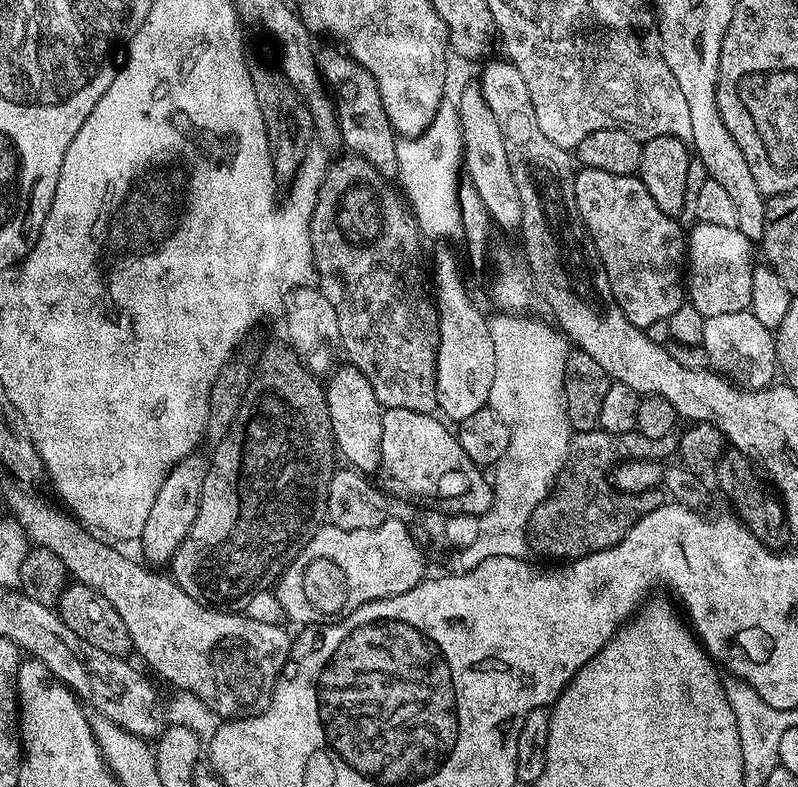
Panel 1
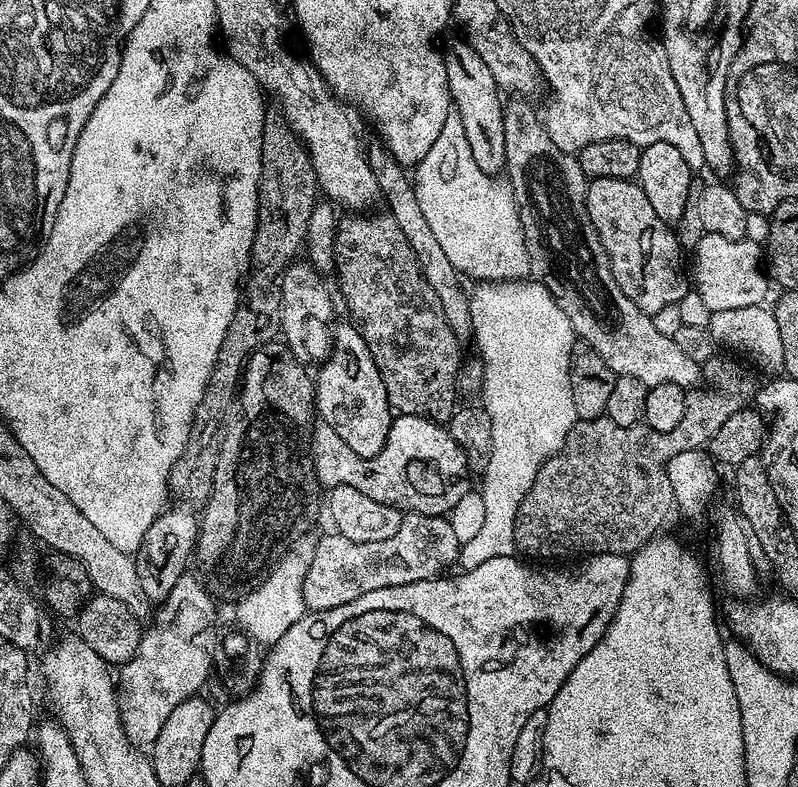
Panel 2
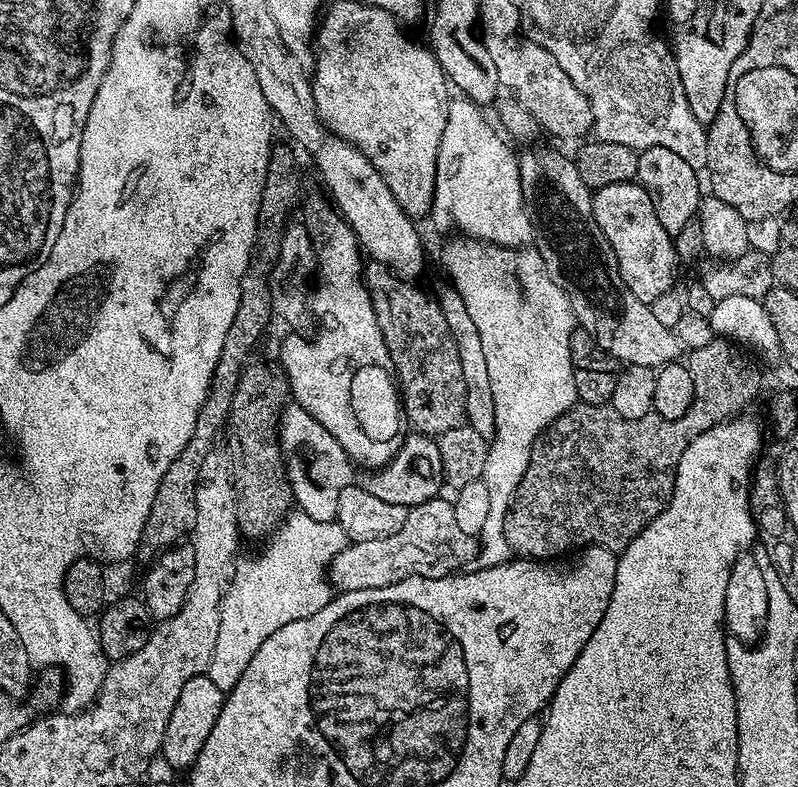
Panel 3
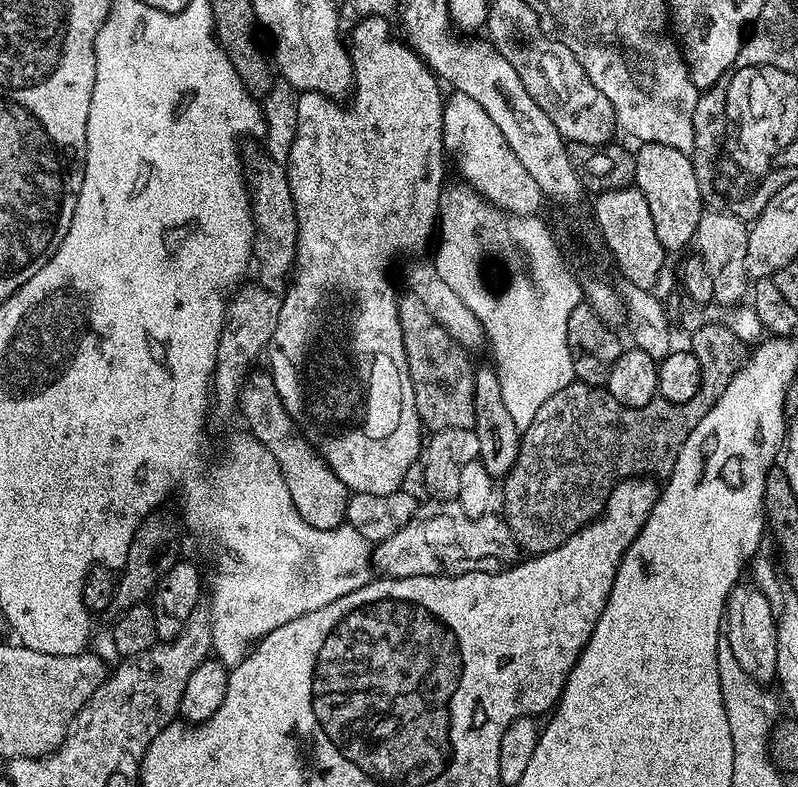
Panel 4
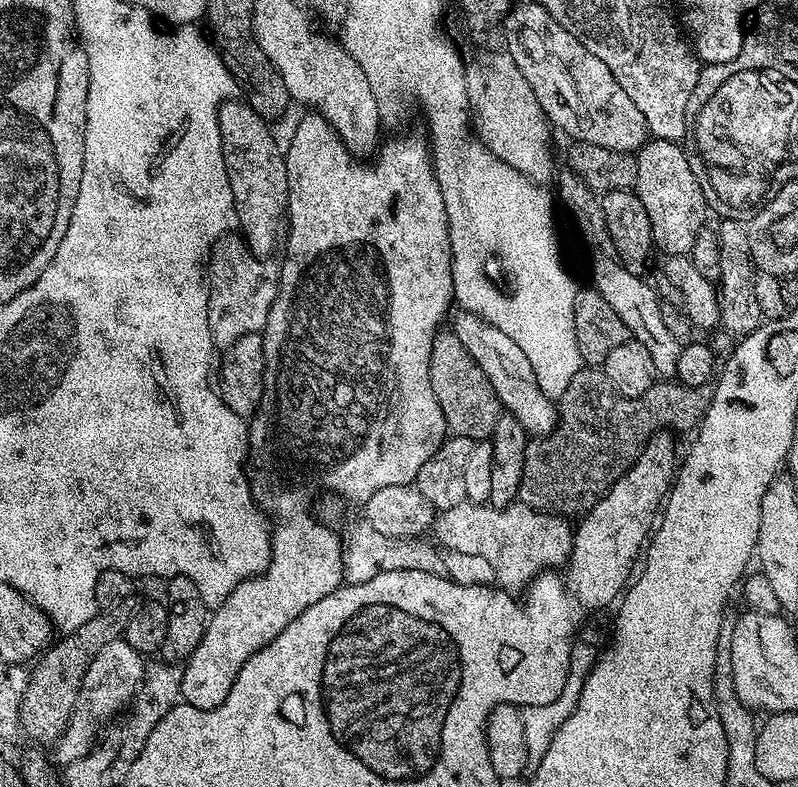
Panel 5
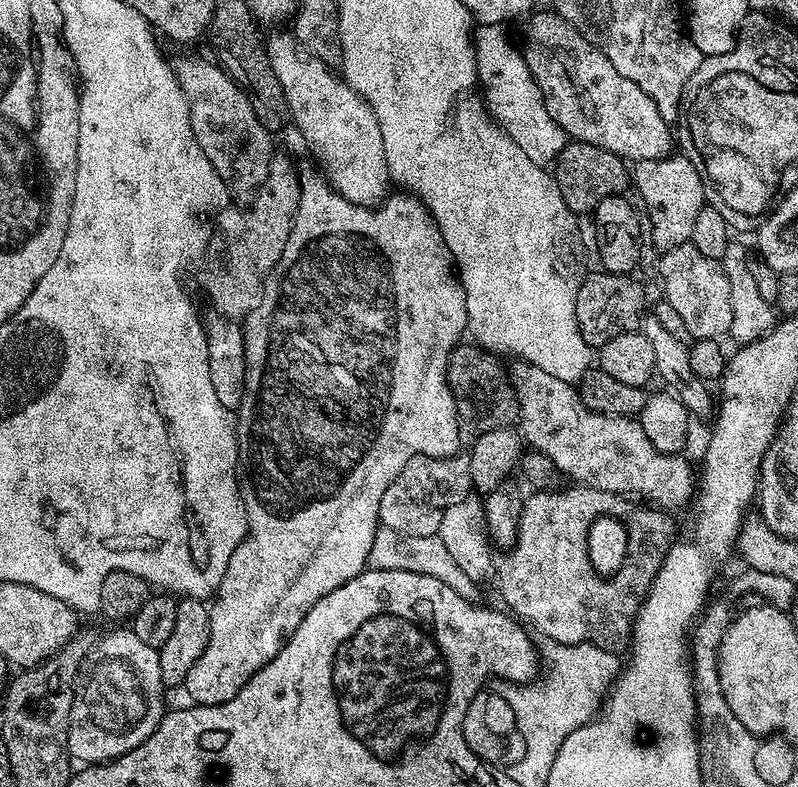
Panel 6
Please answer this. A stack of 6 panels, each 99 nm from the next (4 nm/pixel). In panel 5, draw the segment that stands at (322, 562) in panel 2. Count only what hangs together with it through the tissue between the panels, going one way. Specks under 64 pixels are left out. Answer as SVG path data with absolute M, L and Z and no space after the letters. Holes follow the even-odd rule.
M465 502L441 511L432 521L430 532L436 535L435 543L441 549L481 556L492 565L495 583L504 591L516 594L519 588L520 591L527 589L541 570L556 570L567 565L574 528L563 516L539 512L519 502L507 506Z

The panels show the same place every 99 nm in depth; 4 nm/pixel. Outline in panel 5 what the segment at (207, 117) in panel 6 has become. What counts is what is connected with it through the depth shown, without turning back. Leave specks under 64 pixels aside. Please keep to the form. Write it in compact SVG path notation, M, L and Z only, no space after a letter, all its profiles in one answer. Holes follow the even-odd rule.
M233 98L224 101L218 114L222 134L222 154L236 203L238 228L246 237L253 256L268 258L281 247L286 236L288 183L282 148L272 137L269 121L263 120L246 102Z

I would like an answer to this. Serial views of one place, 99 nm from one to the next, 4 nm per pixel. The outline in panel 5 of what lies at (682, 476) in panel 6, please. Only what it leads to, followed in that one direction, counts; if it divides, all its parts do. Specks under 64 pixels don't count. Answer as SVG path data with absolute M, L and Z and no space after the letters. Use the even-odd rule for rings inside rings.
M460 310L457 313L456 317L451 317L453 320L452 324L450 320L450 331L456 335L458 342L462 342L462 346L466 346L466 354L470 354L474 362L478 362L482 374L486 374L494 394L500 400L501 409L518 418L529 437L548 435L556 427L558 408L553 397L546 395L536 385L536 375L534 368L530 366L530 358L526 358L526 354L522 354L521 348L514 343L514 338L502 334L498 326L486 322L473 312Z

